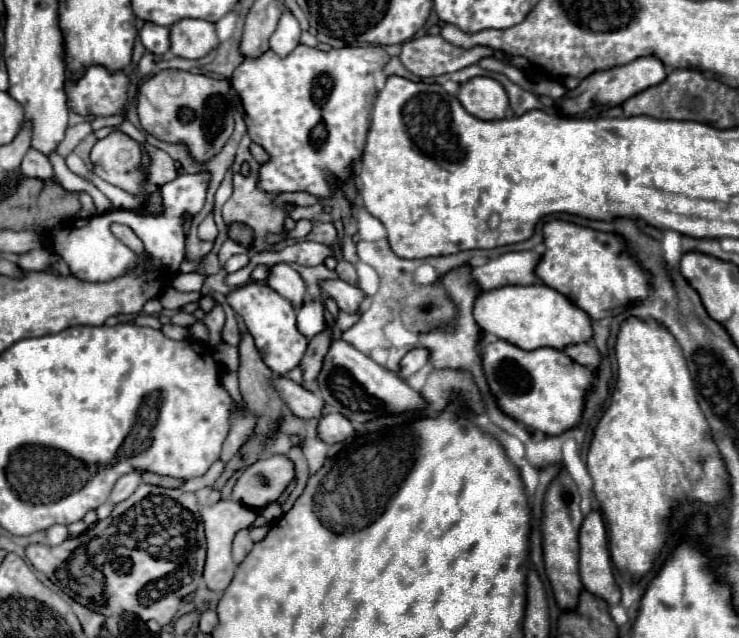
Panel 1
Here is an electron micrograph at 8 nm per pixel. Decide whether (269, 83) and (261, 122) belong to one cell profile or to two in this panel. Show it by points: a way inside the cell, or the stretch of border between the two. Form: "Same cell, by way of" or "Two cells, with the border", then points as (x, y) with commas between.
Same cell, by way of (269, 103)

